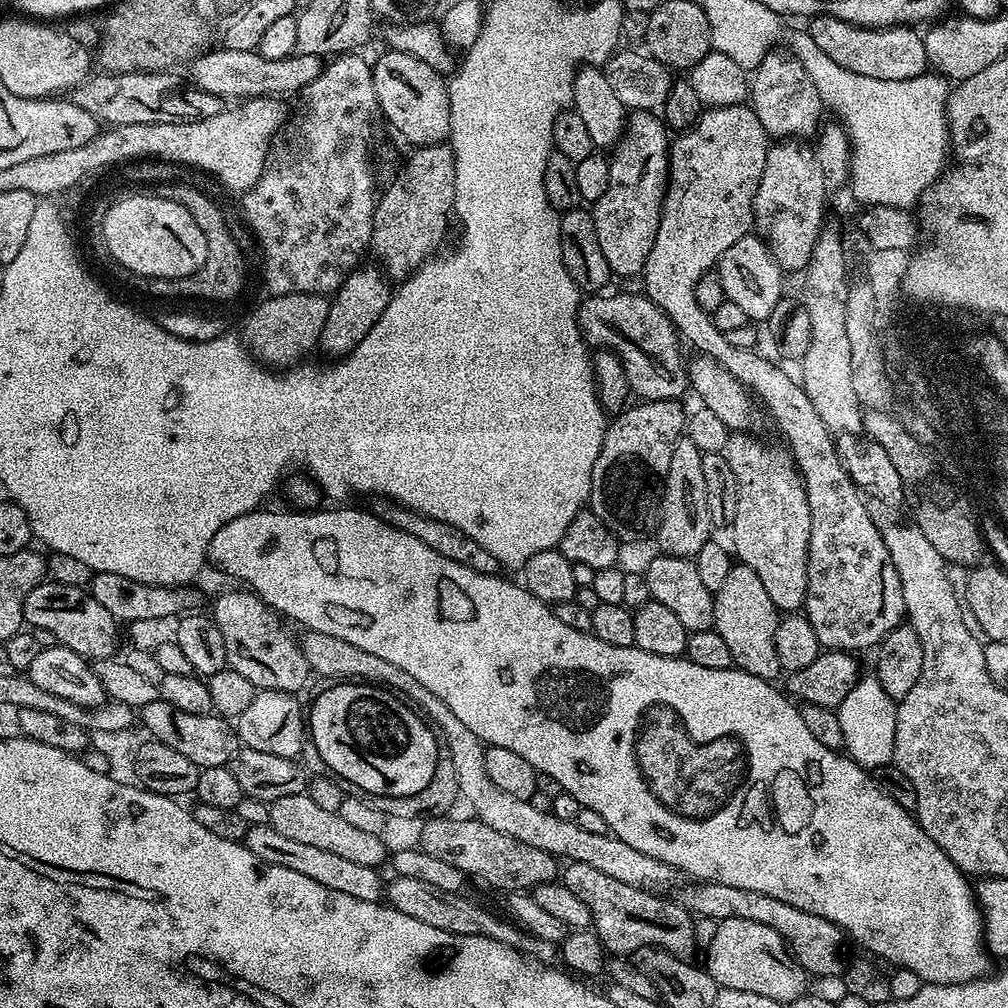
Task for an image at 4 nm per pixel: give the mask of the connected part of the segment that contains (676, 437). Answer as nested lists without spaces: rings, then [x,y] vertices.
[[[680,400],[636,402],[608,425],[602,450],[598,450],[598,462],[594,462],[592,471],[590,511],[621,542],[651,537],[658,527],[660,506],[664,502],[661,477],[670,466],[674,446],[686,432],[686,411],[682,405]]]

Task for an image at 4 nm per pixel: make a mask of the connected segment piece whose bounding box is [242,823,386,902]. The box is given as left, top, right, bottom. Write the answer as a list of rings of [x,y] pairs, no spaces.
[[[253,824],[247,829],[242,841],[246,847],[262,862],[270,862],[274,866],[286,866],[286,870],[295,870],[298,874],[306,874],[306,878],[314,878],[314,882],[322,882],[330,890],[338,890],[342,894],[350,894],[350,898],[362,898],[362,902],[380,902],[386,896],[386,880],[380,877],[377,869],[362,866],[358,862],[350,862],[338,854],[315,848],[303,842],[285,838],[278,830],[267,824]]]

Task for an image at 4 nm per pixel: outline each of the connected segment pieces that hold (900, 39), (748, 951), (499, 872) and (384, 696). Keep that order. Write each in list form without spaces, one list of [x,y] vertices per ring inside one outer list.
[[[813,16],[807,21],[806,31],[810,34],[810,38],[814,38],[814,43],[818,45],[818,50],[822,50],[822,54],[827,54],[833,62],[838,62],[838,66],[842,66],[842,70],[862,74],[866,78],[883,78],[885,82],[902,82],[904,78],[923,76],[930,68],[926,58],[923,35],[912,26],[863,28],[857,24],[836,20],[833,16]]]
[[[746,918],[720,921],[714,942],[706,947],[706,954],[706,971],[721,988],[751,990],[753,994],[774,998],[782,1006],[791,1005],[793,1000],[809,991],[810,977],[796,963],[782,934],[778,934],[778,930],[770,930],[770,926],[762,926],[762,922],[746,922]]]
[[[428,818],[423,821],[424,829],[420,832],[419,847],[426,854],[434,854],[434,858],[442,858],[442,862],[450,862],[450,866],[458,866],[465,877],[477,876],[485,880],[492,888],[501,888],[504,894],[509,892],[528,892],[557,879],[557,857],[546,854],[546,850],[538,850],[534,846],[526,846],[526,842],[518,842],[518,838],[510,838],[510,834],[498,834],[498,830],[486,826],[475,818],[468,820],[448,820],[452,818]]]
[[[340,682],[333,689],[326,689],[320,697],[313,699],[310,705],[312,712],[310,708],[306,716],[306,728],[310,733],[311,747],[312,744],[316,747],[321,762],[329,768],[325,769],[345,785],[353,784],[356,787],[353,789],[372,798],[409,796],[418,794],[418,790],[422,790],[426,782],[434,778],[437,733],[399,695],[371,682]]]

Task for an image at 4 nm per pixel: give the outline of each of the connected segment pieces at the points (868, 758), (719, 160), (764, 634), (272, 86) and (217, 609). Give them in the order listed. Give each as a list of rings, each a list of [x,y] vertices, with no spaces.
[[[861,678],[846,694],[846,698],[838,709],[838,715],[842,722],[842,734],[844,735],[844,748],[847,755],[856,763],[869,770],[877,770],[883,764],[891,765],[894,754],[894,734],[896,733],[896,705],[882,690],[880,681],[875,678]]]
[[[747,103],[735,104],[734,106],[722,106],[721,108],[708,108],[701,111],[700,119],[690,128],[685,128],[671,141],[670,144],[670,167],[668,169],[668,189],[664,195],[664,209],[660,215],[658,222],[658,234],[654,238],[654,246],[650,250],[650,258],[646,258],[646,266],[642,273],[642,281],[644,280],[643,295],[649,300],[654,301],[664,313],[670,318],[670,322],[676,328],[677,333],[685,341],[688,340],[697,349],[697,353],[703,356],[709,356],[711,360],[718,361],[726,370],[730,370],[730,374],[734,374],[734,378],[738,378],[738,382],[742,382],[749,392],[755,394],[759,401],[768,406],[769,412],[772,414],[777,428],[784,435],[783,443],[786,445],[787,451],[790,453],[790,459],[796,465],[797,472],[800,473],[800,479],[804,481],[804,489],[806,490],[806,498],[810,506],[810,518],[812,525],[810,526],[810,546],[808,547],[808,589],[804,595],[803,615],[808,617],[810,626],[814,626],[814,634],[818,634],[818,642],[821,649],[831,650],[833,652],[850,652],[860,654],[863,648],[875,649],[881,640],[886,638],[886,634],[890,634],[893,630],[901,627],[902,621],[905,619],[904,599],[902,598],[902,582],[898,582],[898,570],[894,566],[894,562],[890,558],[890,550],[886,550],[886,542],[882,542],[882,534],[878,534],[878,526],[874,526],[874,522],[870,518],[870,514],[864,505],[864,498],[860,491],[856,488],[856,484],[850,478],[848,471],[842,466],[842,462],[838,458],[838,450],[834,438],[830,434],[830,430],[826,426],[826,422],[822,422],[822,418],[818,415],[818,410],[814,410],[814,402],[810,402],[809,396],[806,395],[804,385],[799,379],[787,376],[780,369],[781,365],[774,360],[767,360],[756,351],[755,348],[739,348],[738,346],[730,346],[730,342],[726,342],[722,330],[718,330],[718,326],[714,326],[712,317],[709,312],[704,310],[698,304],[695,297],[695,287],[698,286],[699,280],[708,272],[713,271],[719,265],[722,254],[726,254],[726,250],[730,250],[730,246],[734,246],[734,242],[743,240],[745,236],[753,231],[754,221],[752,218],[752,207],[754,206],[754,194],[758,194],[758,182],[762,182],[762,166],[766,166],[766,154],[770,147],[770,137],[768,131],[762,126],[762,122],[758,122],[758,114]]]
[[[739,562],[733,563],[722,590],[718,590],[714,594],[714,622],[712,623],[712,627],[718,634],[722,634],[722,639],[729,648],[733,665],[741,668],[746,674],[754,674],[754,678],[762,678],[769,682],[775,681],[777,679],[775,676],[781,675],[782,672],[778,662],[778,650],[774,650],[774,630],[779,621],[778,610],[774,606],[774,602],[770,602],[770,594],[766,594],[766,586],[762,586],[758,574],[754,574],[754,570],[750,570],[750,566]]]
[[[216,47],[190,61],[187,79],[196,87],[206,90],[206,94],[221,98],[229,96],[232,102],[253,100],[259,96],[284,98],[287,92],[303,93],[304,88],[314,82],[314,78],[318,78],[322,67],[321,57],[314,54],[296,52],[286,58],[262,58],[259,50],[251,52]]]
[[[240,590],[244,592],[224,592],[212,604],[212,612],[210,611],[210,619],[213,620],[218,626],[219,632],[222,633],[222,642],[226,645],[226,658],[228,659],[228,667],[238,670],[238,674],[242,674],[250,682],[254,682],[254,686],[258,690],[278,690],[279,692],[290,692],[293,694],[299,693],[299,688],[303,689],[310,680],[310,669],[308,666],[306,654],[303,653],[301,648],[301,641],[294,638],[288,633],[289,625],[275,612],[273,608],[260,596],[251,590]]]

